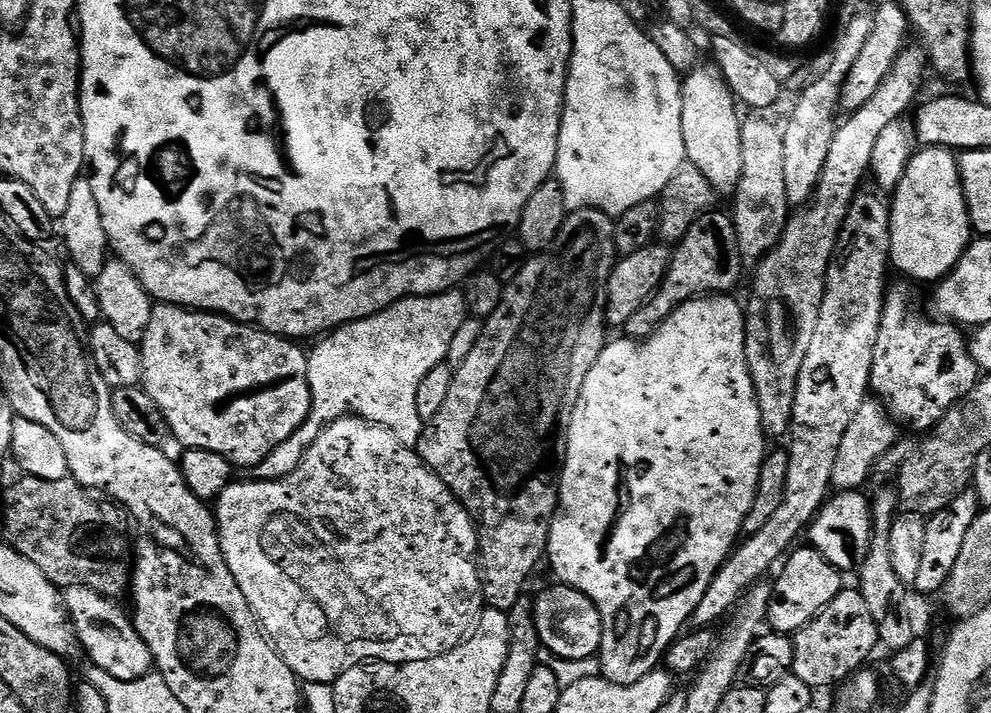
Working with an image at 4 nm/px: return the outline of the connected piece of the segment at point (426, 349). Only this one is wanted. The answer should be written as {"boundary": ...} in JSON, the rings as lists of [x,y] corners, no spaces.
{"boundary":[[[458,290],[437,292],[435,296],[409,296],[397,300],[395,304],[368,316],[365,320],[352,321],[352,348],[348,348],[348,360],[344,360],[344,332],[341,328],[333,329],[325,335],[313,352],[307,357],[306,378],[308,379],[310,411],[306,420],[310,431],[319,431],[325,424],[340,419],[341,416],[352,415],[371,424],[396,426],[407,416],[415,405],[417,385],[423,381],[432,368],[445,363],[444,355],[452,344],[452,338],[460,328],[460,319],[466,315],[465,295]]]}

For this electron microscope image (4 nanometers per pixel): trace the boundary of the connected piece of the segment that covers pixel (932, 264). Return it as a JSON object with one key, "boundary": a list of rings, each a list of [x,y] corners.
{"boundary":[[[921,147],[909,160],[898,191],[904,199],[904,204],[896,204],[892,208],[892,260],[916,280],[938,282],[956,267],[974,232],[972,222],[968,219],[964,187],[960,184],[960,165],[957,157],[946,148]]]}

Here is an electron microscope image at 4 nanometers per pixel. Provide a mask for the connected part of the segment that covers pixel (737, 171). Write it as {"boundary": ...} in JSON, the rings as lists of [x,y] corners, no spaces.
{"boundary":[[[696,66],[687,73],[688,76],[684,80],[684,85],[680,88],[680,140],[684,143],[684,152],[688,155],[687,163],[691,167],[702,170],[702,174],[706,174],[706,178],[712,183],[713,189],[720,190],[720,188],[732,188],[735,189],[742,177],[742,140],[741,137],[734,132],[734,126],[736,124],[736,108],[738,109],[737,101],[734,99],[729,87],[724,83],[723,79],[715,71],[707,72],[706,69]]]}

